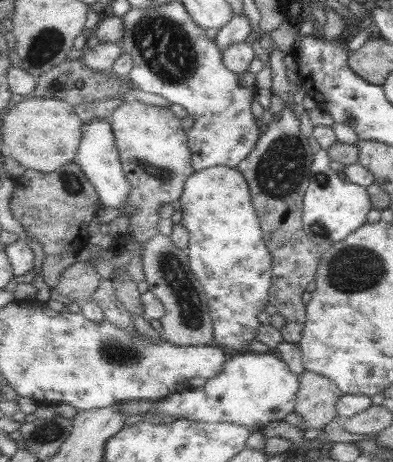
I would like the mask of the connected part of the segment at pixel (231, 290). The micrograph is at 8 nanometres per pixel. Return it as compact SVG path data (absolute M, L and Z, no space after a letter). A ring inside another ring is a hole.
M214 166L187 179L179 200L183 226L190 233L187 254L194 276L208 295L215 342L226 349L257 348L259 312L270 303L274 266L266 248L250 184L238 167Z

